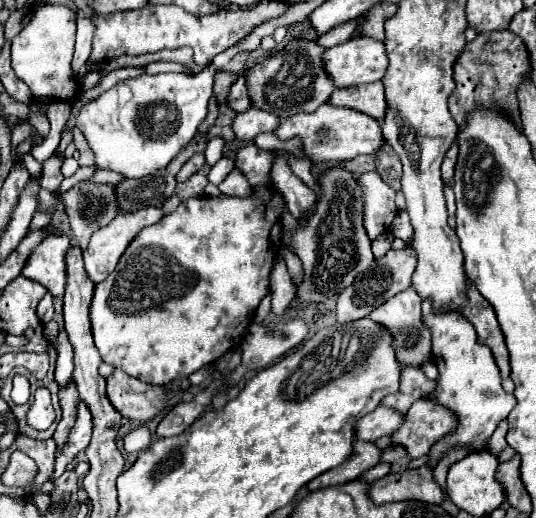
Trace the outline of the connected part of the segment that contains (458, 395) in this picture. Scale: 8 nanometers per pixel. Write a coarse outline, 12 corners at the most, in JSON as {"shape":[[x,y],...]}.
{"shape":[[422,302],[438,386],[458,428],[430,450],[484,450],[516,406],[492,350],[460,314]]}

